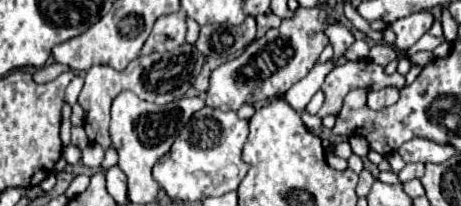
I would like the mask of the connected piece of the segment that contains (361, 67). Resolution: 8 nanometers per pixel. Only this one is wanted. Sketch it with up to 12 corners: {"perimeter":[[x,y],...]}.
{"perimeter":[[369,59],[333,67],[317,117],[337,115],[351,89],[401,89],[405,77],[387,75]]}

